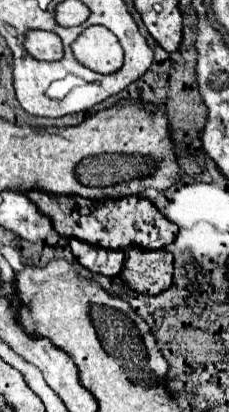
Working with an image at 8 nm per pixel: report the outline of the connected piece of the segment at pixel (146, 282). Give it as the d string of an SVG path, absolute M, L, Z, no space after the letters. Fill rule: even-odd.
M126 250L126 268L120 272L124 284L148 296L156 296L172 284L172 254L166 250Z

